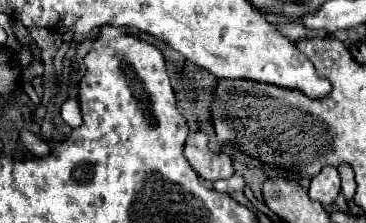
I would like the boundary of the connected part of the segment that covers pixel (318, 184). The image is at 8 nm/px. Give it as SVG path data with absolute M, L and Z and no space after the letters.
M324 166L322 172L310 180L308 196L310 196L310 200L316 200L320 204L334 204L338 194L340 194L338 170Z

